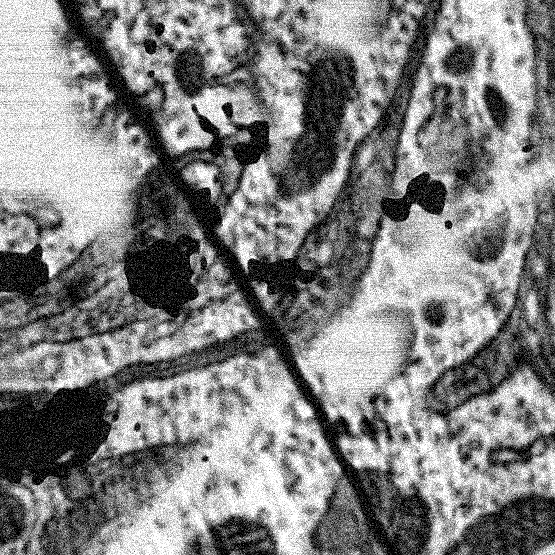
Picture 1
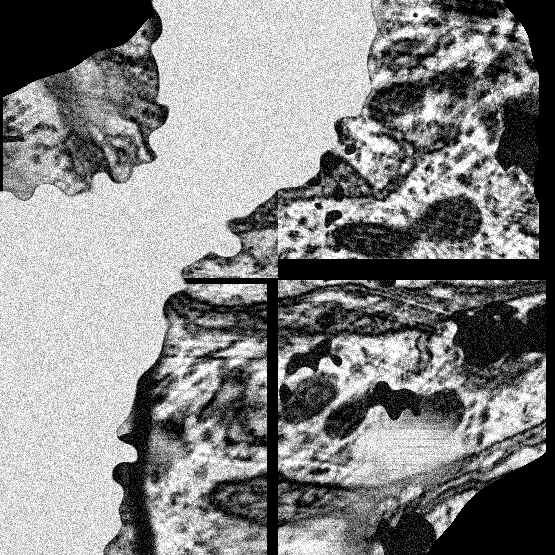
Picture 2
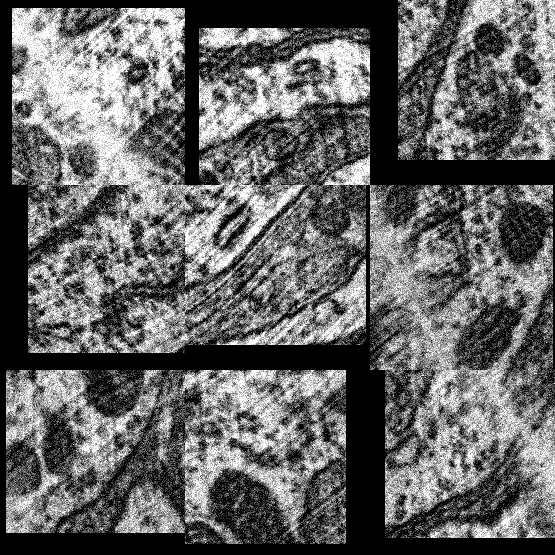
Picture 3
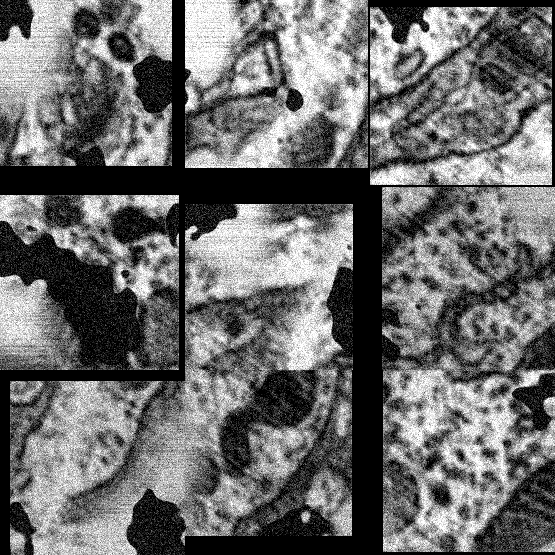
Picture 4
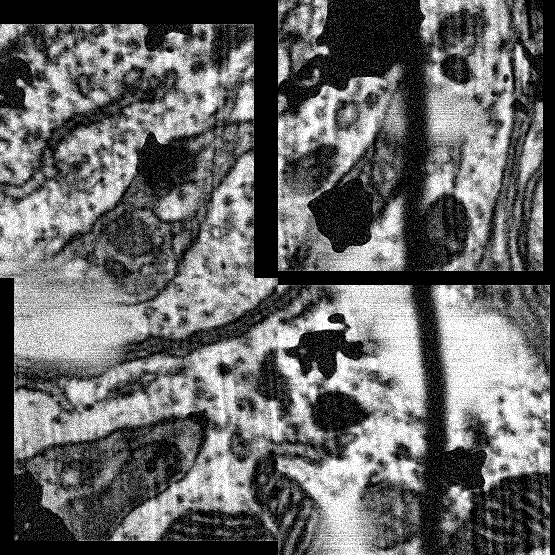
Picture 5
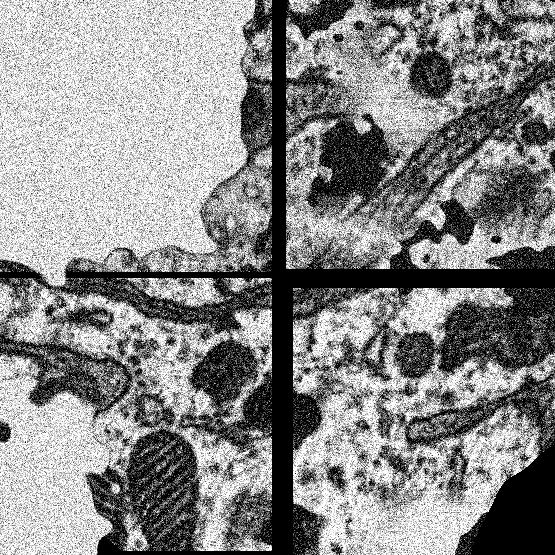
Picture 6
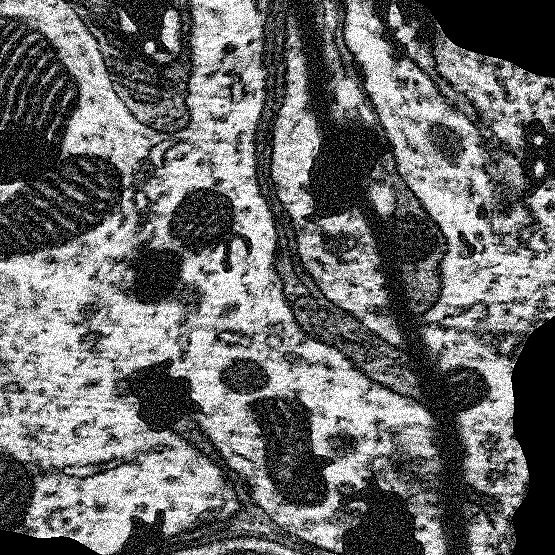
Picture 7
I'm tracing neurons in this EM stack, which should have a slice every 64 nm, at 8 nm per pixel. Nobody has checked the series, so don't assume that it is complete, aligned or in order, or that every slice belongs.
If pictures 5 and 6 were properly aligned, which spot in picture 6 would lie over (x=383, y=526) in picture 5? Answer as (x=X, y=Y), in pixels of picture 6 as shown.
(x=243, y=524)

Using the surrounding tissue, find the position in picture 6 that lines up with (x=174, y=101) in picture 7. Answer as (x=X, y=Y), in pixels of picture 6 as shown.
(x=92, y=368)

